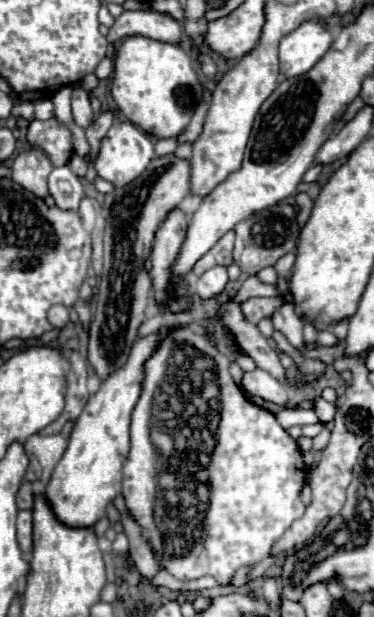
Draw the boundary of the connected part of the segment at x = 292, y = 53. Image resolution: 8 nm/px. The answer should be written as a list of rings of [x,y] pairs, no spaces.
[[[316,20],[300,24],[280,40],[280,72],[286,78],[306,74],[332,46],[334,32]]]

